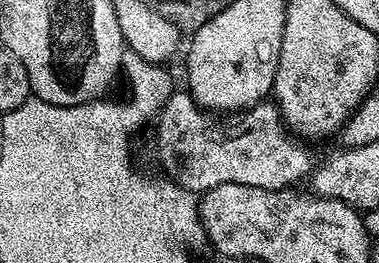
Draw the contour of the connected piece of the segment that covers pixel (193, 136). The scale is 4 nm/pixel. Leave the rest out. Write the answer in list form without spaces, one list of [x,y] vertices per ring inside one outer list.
[[[177,89],[170,95],[157,113],[157,159],[166,176],[172,182],[194,193],[210,191],[215,185],[255,185],[263,189],[279,191],[290,185],[297,185],[301,178],[314,170],[313,155],[300,138],[294,137],[289,128],[281,121],[276,103],[262,101],[250,107],[248,111],[218,117],[193,100],[188,90]]]

